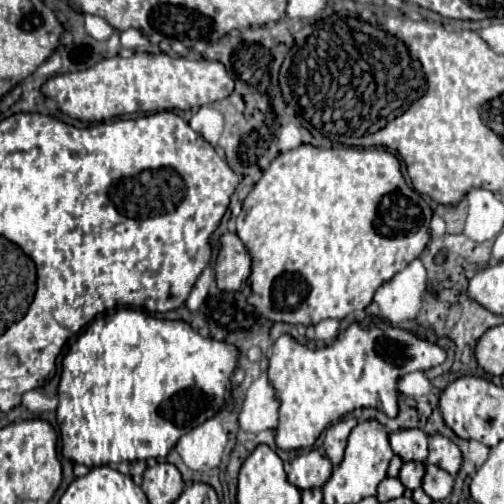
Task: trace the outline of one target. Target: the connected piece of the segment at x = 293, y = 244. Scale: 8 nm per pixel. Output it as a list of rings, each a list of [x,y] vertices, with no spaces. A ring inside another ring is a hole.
[[[302,144],[290,152],[284,152],[276,156],[276,160],[272,160],[272,164],[262,172],[262,178],[256,182],[252,192],[242,202],[242,212],[236,218],[236,234],[252,258],[252,272],[248,276],[248,286],[250,286],[248,304],[252,304],[270,322],[316,326],[318,322],[326,318],[344,320],[352,312],[364,310],[372,302],[372,296],[380,284],[388,282],[396,272],[404,270],[414,258],[420,256],[420,252],[426,248],[430,240],[430,218],[432,218],[430,206],[414,188],[410,188],[404,182],[402,172],[400,172],[400,162],[388,150],[382,150],[382,148],[328,148],[324,150],[310,144]]]

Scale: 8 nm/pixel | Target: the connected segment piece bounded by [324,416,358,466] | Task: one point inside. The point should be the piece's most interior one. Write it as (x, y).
(335, 440)

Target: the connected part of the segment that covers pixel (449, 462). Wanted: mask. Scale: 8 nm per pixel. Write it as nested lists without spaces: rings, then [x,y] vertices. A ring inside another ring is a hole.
[[[436,434],[436,436],[430,436],[430,456],[426,462],[436,464],[444,468],[448,474],[456,476],[462,464],[462,454],[460,454],[460,448],[452,440]]]

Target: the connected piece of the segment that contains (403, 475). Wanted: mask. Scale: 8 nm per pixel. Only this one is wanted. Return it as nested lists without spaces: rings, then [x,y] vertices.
[[[404,462],[398,474],[398,480],[408,488],[414,490],[418,486],[422,486],[422,478],[424,478],[424,464],[422,462]]]

